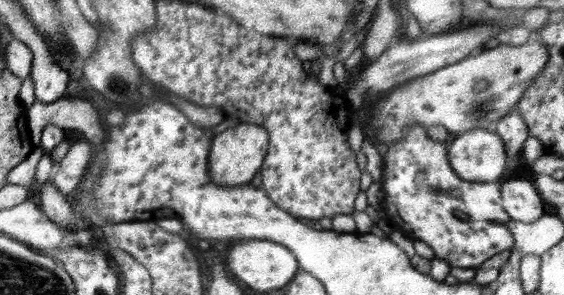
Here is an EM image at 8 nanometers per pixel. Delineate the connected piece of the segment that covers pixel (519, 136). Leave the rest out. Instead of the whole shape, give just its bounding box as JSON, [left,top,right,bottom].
[495,107,530,177]

